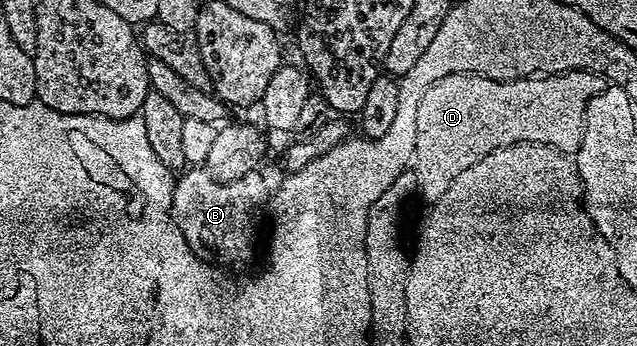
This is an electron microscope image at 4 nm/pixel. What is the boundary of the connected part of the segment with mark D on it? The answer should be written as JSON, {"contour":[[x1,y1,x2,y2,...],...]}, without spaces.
{"contour":[[580,69,546,76,521,77,515,81,497,81,496,79,482,77,479,73,453,73,436,83,432,83,432,87,428,87,428,91,424,91,424,99,420,99,420,107,416,107,416,151,414,152,412,171,418,177,417,196,419,198,423,197,426,203,433,203,436,199,440,199,440,195,444,195,444,191,448,191,448,183,452,183,452,179,456,179,456,175,461,175,465,169,472,167,472,163,480,163,480,159,484,159,484,155,492,155,492,151,496,151,500,147,519,145,525,141,531,141,541,145,551,145,553,149,559,149,561,153,567,155,577,154,580,143,584,139,588,103,592,99,596,99,596,95,600,95,600,91,604,91,607,84,606,78,600,76,600,74]]}

